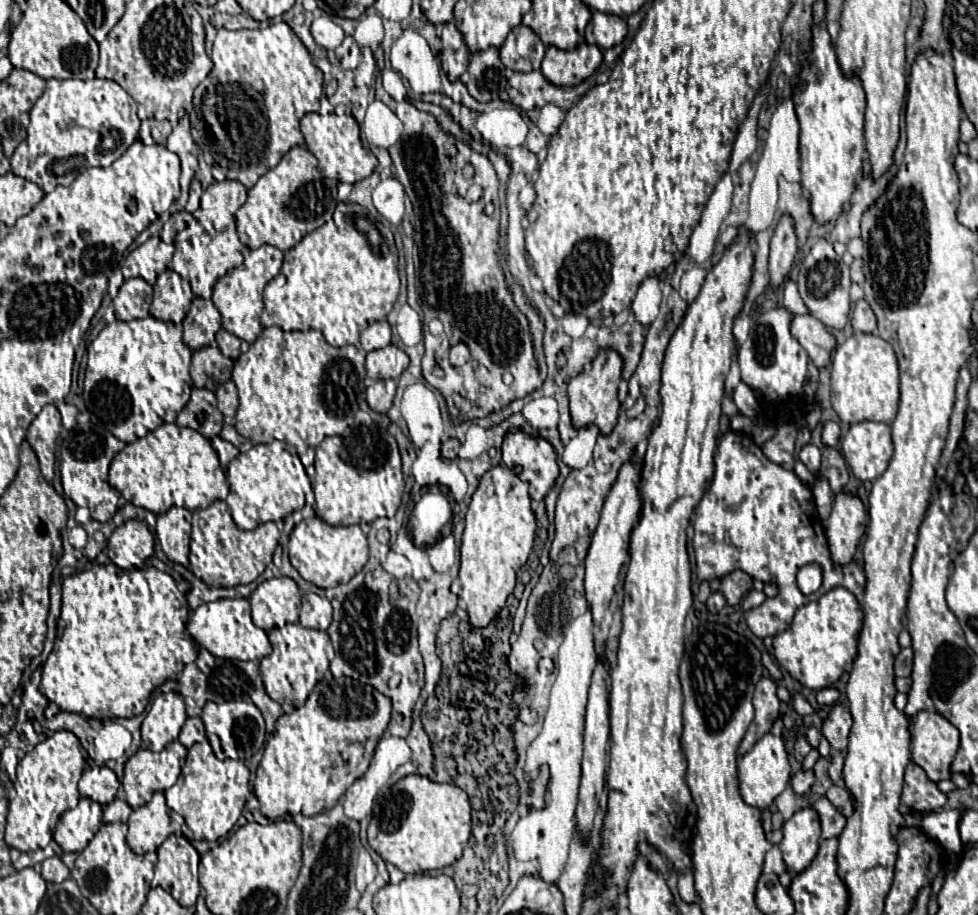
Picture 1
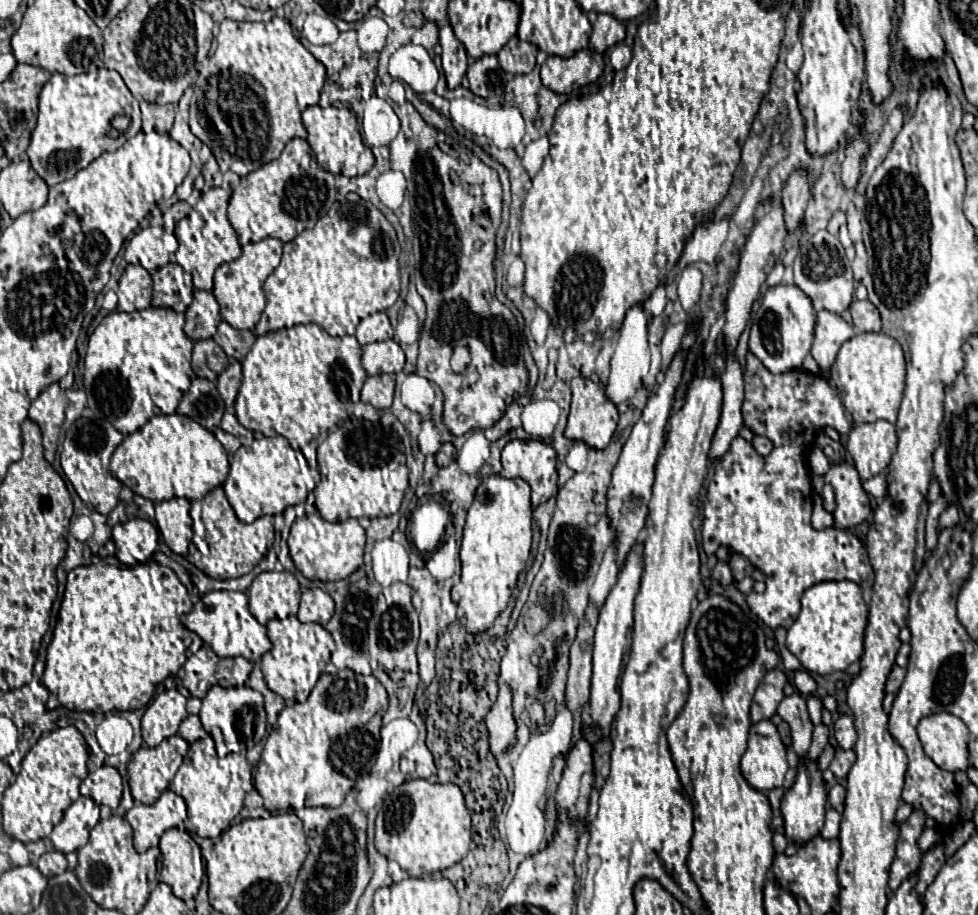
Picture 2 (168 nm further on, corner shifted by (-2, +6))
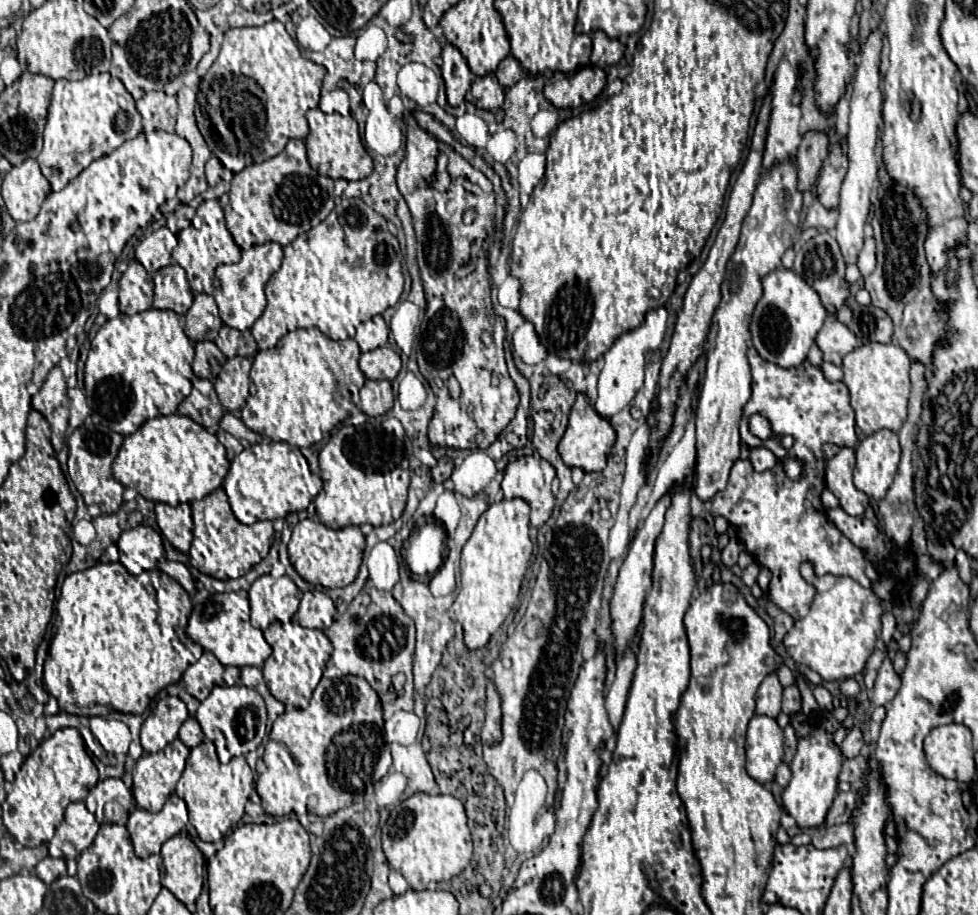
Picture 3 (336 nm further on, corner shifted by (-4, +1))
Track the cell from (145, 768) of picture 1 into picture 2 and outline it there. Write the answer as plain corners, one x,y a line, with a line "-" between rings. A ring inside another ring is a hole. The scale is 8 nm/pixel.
178,734
173,735
161,742
159,746
155,748
139,748
131,760
129,760
129,766
127,766
127,778
129,778
129,788
131,788
131,794
137,802
141,804
153,804
159,794
163,790
169,788
175,772
179,770
181,762
183,762
184,756
187,754
189,749
189,743
185,741

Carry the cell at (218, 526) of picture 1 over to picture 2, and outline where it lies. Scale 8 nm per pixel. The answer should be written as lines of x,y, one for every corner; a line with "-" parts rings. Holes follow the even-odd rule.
215,488
203,500
192,501
190,516
193,521
191,526
193,537
189,544
187,560
213,580
239,578
251,572
269,552
275,538
273,516
261,516
253,524
241,522
235,516
231,504
227,502
223,488

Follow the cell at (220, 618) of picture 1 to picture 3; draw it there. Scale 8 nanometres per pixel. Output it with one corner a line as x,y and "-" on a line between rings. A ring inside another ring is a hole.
213,593
203,603
197,603
189,617
187,635
205,651
213,653
223,665
261,667
271,655
271,647
261,629
255,629
249,623
249,599
242,593

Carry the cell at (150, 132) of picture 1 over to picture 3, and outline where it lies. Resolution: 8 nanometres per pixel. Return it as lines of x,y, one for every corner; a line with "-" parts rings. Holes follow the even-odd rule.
159,91
147,93
136,101
136,107
142,117
145,133
153,131
153,129
165,129
168,133
175,132
178,113
176,96
165,95

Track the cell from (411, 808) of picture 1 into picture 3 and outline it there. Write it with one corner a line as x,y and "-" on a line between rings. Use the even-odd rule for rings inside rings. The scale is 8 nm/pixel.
415,793
397,805
387,827
383,827
383,851
389,865
399,871
415,891
427,889
429,883
457,877
469,865
473,853
463,803
453,795

